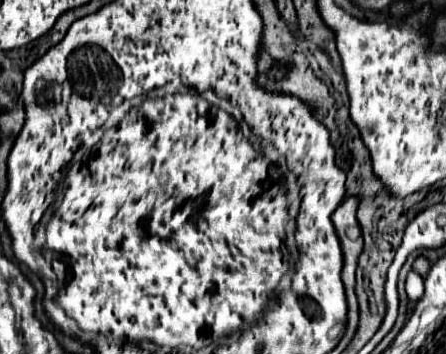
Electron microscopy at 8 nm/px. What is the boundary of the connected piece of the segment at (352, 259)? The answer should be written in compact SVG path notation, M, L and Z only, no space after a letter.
M349 195L341 207L333 213L333 225L337 227L337 235L341 241L341 247L345 251L345 291L349 295L349 329L357 329L357 295L355 295L355 269L357 269L357 259L363 249L363 235L361 235L361 225L357 221L357 207L359 207L359 197Z

